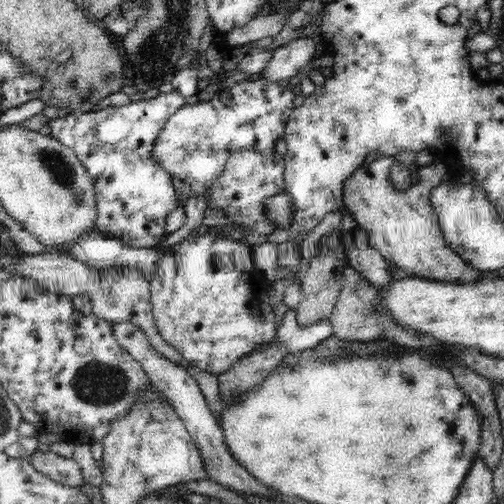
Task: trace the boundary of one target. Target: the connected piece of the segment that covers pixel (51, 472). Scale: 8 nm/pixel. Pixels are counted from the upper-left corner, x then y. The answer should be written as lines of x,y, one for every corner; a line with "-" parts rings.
50,448
46,452
40,452
36,449
27,458
38,472
49,476
56,482
77,489
85,484
79,464
76,464
74,459
62,458
62,456
52,452

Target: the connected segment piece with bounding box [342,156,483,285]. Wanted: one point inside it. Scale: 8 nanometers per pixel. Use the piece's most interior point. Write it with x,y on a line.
401,224

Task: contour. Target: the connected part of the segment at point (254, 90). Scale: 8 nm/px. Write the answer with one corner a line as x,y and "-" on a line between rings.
257,79
242,81
229,89
217,91
208,100
200,100
195,104
183,104
170,116
158,133
153,146
153,159
157,161
157,164
161,164
172,178
178,178
190,185
193,194
204,194
206,188
210,188
214,180
218,180
232,150
250,148
257,149
258,152
271,152
275,148
276,140
286,130
288,116
296,108
294,98
297,94
297,89
290,88
290,79
269,83
264,79

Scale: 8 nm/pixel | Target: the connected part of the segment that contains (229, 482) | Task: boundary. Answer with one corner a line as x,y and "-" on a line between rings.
109,322
112,324
114,335
116,336
118,345
126,349
133,357
142,365
142,368
148,373
152,385
160,391
170,402
173,410
184,421
184,426
188,429
192,440
198,450
206,467
208,479
218,482
226,488
236,491
238,494
244,495
262,495
264,497
278,497
270,488
258,482
250,472
240,463
236,462
234,455
230,454
228,445
224,441
224,433
216,420
216,417
210,411
206,397
200,389
200,385
196,383
194,377
176,363
169,361
154,349
146,337
146,334
131,322

